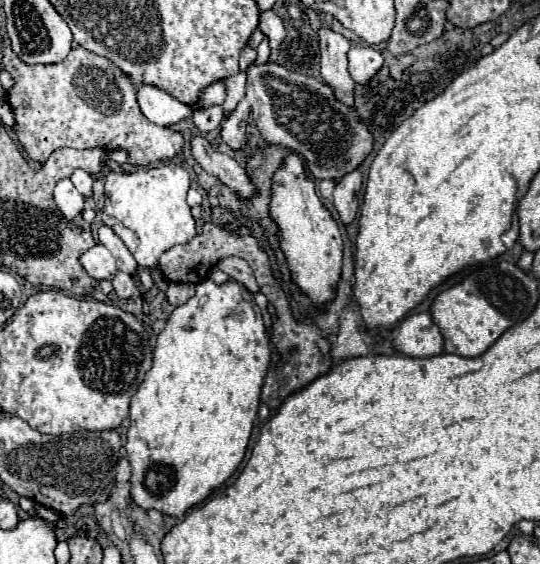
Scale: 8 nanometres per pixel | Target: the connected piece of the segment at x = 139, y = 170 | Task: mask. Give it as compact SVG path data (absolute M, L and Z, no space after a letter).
M161 163L157 167L135 167L129 173L109 173L105 177L105 209L103 223L121 237L141 267L155 267L159 257L181 243L195 237L195 221L185 203L191 179L187 169L177 163Z

